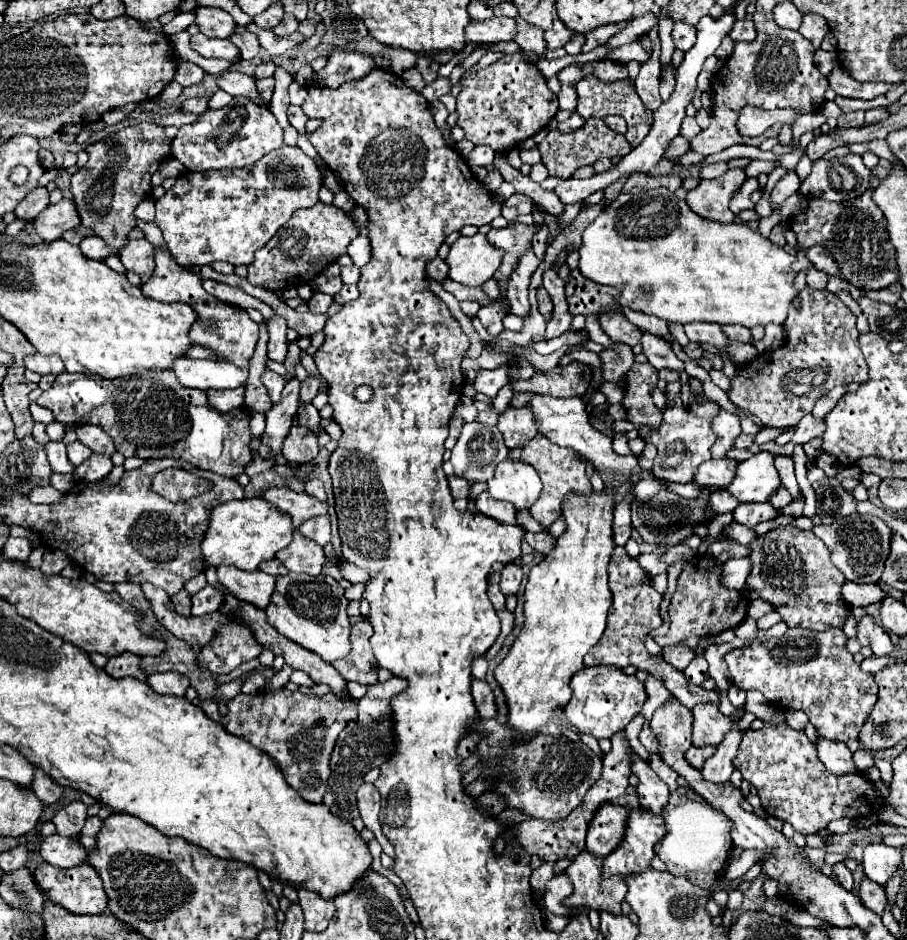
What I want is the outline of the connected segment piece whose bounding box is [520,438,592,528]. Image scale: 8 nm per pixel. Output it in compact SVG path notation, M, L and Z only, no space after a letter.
M534 438L534 440L528 442L528 446L524 446L520 462L530 464L540 474L540 478L542 478L542 484L544 484L542 496L536 500L536 504L532 504L530 514L544 528L548 528L554 520L560 518L562 502L564 502L564 498L568 496L570 490L574 490L578 494L590 494L590 490L592 490L592 484L590 484L590 480L586 476L586 460L576 450L572 450L572 448L556 446L550 440L546 440L546 438Z

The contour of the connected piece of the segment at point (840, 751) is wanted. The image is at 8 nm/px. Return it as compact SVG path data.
M822 736L816 740L816 750L820 762L832 770L832 774L846 774L846 772L858 772L856 764L852 762L852 752L844 742L832 742Z

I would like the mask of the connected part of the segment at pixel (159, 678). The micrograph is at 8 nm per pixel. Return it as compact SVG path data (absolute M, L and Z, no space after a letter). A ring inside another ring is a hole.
M178 672L152 674L152 676L148 676L148 684L152 686L152 690L156 690L160 694L174 694L174 696L184 696L186 688L190 686L188 678Z

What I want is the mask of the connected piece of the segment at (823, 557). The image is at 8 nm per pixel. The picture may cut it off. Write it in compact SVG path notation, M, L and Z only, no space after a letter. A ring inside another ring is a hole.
M796 526L776 528L756 536L748 548L752 572L746 578L746 586L772 604L788 628L800 626L808 630L826 630L844 624L848 606L844 606L844 600L840 598L840 586L846 578L832 566L828 548L812 530L800 530Z

